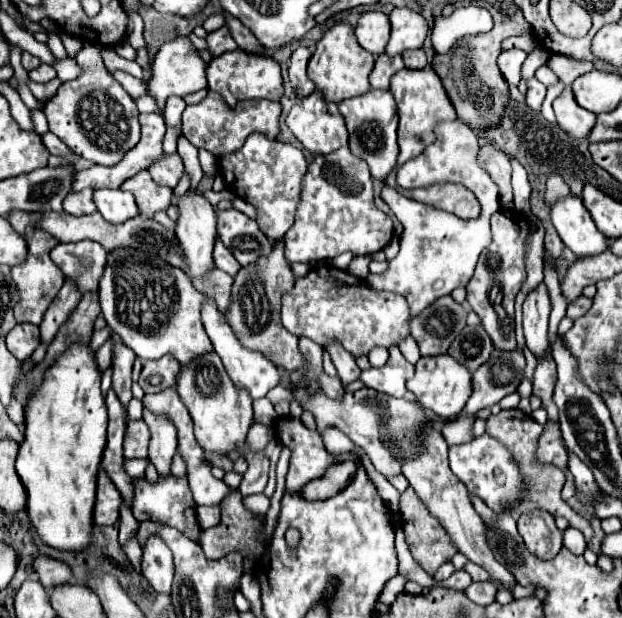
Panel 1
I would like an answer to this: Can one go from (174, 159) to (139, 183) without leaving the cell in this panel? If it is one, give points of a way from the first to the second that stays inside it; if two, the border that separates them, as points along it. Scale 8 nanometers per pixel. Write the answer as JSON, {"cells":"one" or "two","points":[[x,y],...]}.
{"cells":"two","points":[[148,169],[148,172],[150,173],[150,176],[152,177],[152,180],[154,182],[157,182],[158,184],[164,186],[169,186],[173,189]]}

